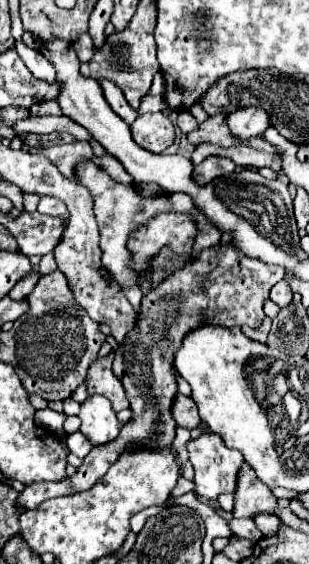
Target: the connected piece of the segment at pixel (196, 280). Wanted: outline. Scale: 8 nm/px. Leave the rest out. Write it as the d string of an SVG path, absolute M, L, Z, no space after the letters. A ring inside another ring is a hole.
M214 247L200 253L198 259L190 261L182 269L168 277L158 289L150 291L142 299L142 309L136 317L136 327L126 337L126 345L116 349L114 373L118 373L126 395L130 397L130 407L134 409L134 419L122 427L118 437L106 445L96 445L92 453L88 453L82 465L76 469L72 477L64 477L62 481L50 483L32 483L20 491L16 505L24 509L32 509L38 503L56 497L70 495L74 491L84 491L106 473L106 469L118 459L118 453L126 449L132 441L142 449L160 449L162 445L170 445L174 441L174 419L170 417L170 401L176 393L176 379L172 375L174 351L178 349L182 337L192 329L206 321L222 325L222 327L258 327L264 319L262 303L268 299L274 283L282 281L286 271L282 267L266 265L256 259L242 257L242 251L228 247Z

